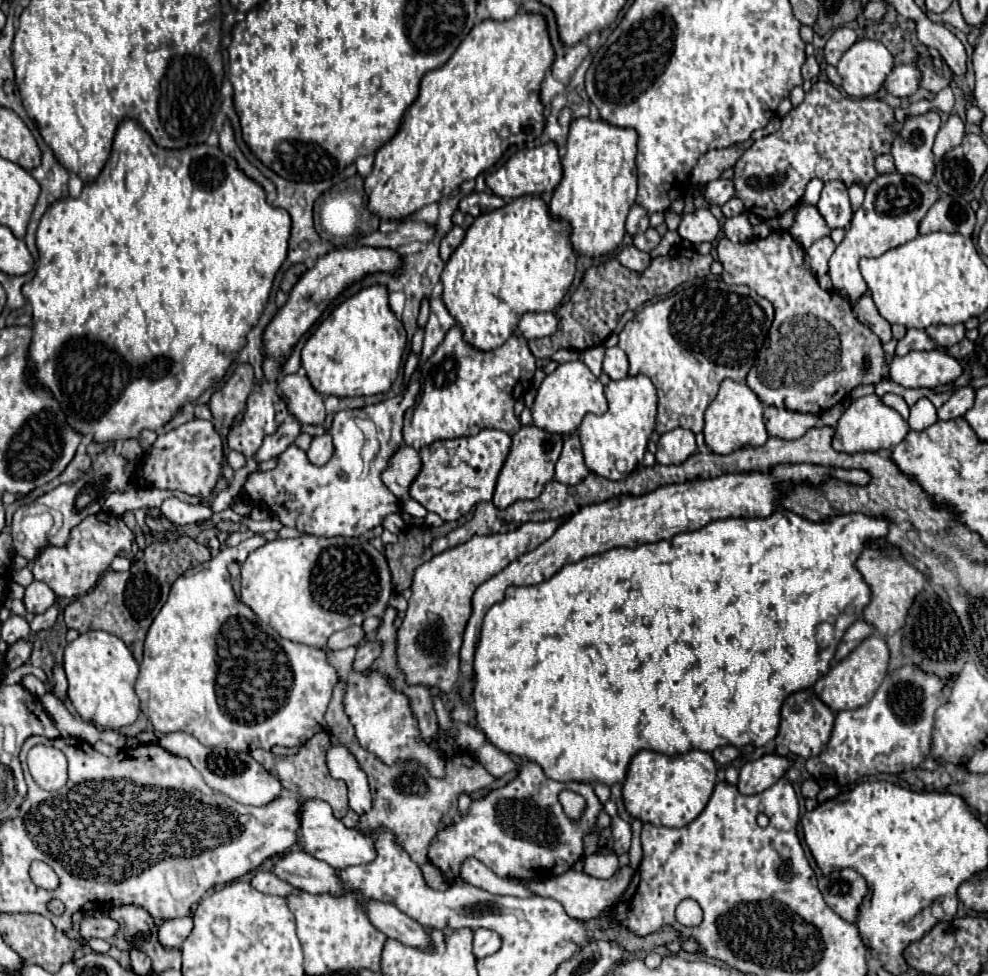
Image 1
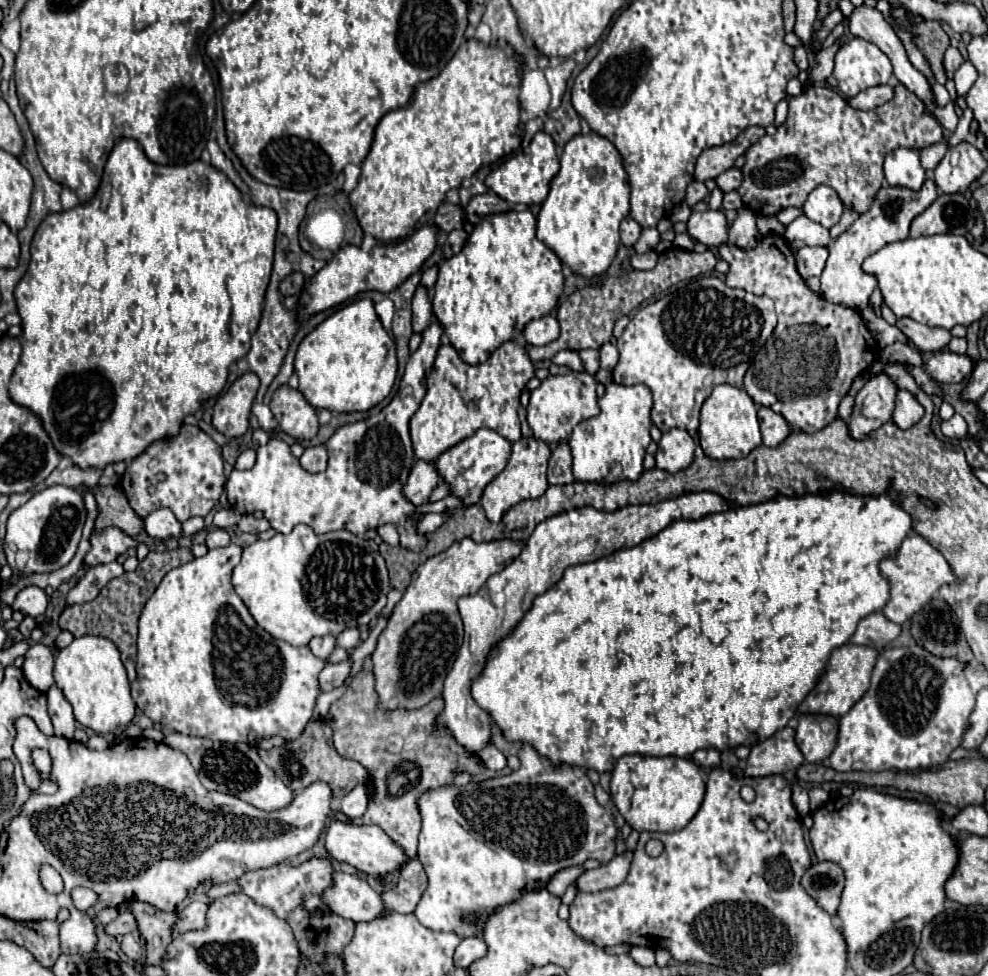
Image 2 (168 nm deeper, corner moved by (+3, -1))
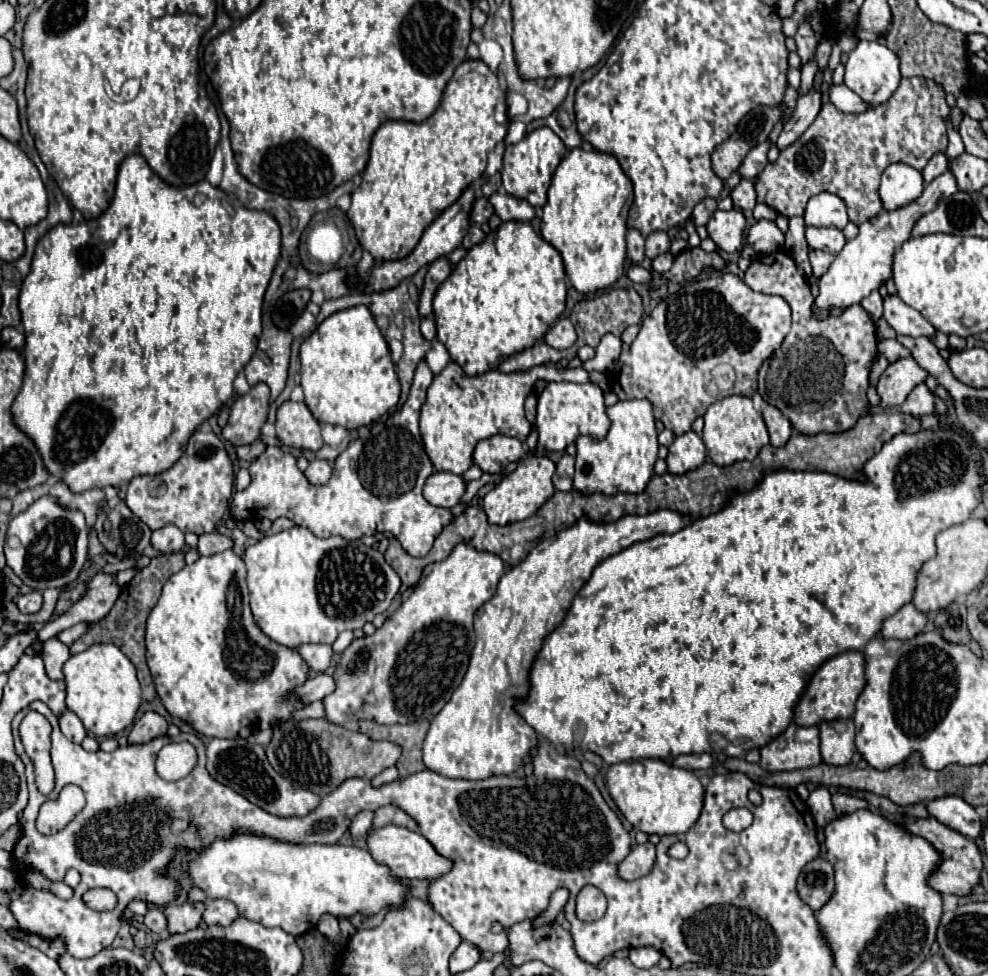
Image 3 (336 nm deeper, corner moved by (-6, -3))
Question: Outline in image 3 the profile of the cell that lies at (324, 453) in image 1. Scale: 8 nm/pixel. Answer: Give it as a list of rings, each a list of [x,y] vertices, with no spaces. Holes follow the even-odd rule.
[[[312,460],[306,468],[306,478],[310,484],[314,486],[320,486],[320,484],[326,484],[330,480],[330,474],[332,474],[332,466],[330,462],[326,460]]]

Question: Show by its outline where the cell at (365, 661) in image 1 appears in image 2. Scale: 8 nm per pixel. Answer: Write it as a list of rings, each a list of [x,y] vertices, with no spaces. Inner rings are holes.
[[[351,658],[337,662],[337,664],[327,664],[323,668],[323,672],[319,674],[319,682],[321,682],[323,692],[339,688],[345,682],[345,678],[349,676],[349,672],[351,672]]]

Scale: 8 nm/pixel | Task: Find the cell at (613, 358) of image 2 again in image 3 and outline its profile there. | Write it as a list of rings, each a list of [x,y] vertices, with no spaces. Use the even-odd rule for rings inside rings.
[[[604,334],[598,348],[596,348],[596,358],[584,362],[584,368],[588,372],[596,370],[596,372],[608,372],[614,368],[618,356],[620,356],[620,348],[622,348],[622,340],[614,334]]]

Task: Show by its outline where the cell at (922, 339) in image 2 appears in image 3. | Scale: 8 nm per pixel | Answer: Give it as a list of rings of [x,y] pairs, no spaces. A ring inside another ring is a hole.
[[[896,294],[884,298],[884,318],[898,332],[906,336],[932,336],[934,326],[922,318],[920,312],[906,306]]]

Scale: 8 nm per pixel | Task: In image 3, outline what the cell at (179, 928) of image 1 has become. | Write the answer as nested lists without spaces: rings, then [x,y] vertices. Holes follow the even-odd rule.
[[[206,900],[204,922],[208,926],[228,926],[240,918],[238,908],[228,900]]]

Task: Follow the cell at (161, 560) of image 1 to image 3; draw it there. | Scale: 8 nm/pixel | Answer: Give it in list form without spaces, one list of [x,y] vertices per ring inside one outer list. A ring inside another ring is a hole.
[[[174,552],[174,554],[168,554],[168,556],[160,554],[160,556],[152,558],[152,562],[144,570],[136,572],[132,582],[122,590],[122,594],[116,600],[110,614],[106,618],[102,618],[100,622],[92,624],[92,630],[74,642],[70,646],[70,652],[78,654],[78,652],[90,648],[92,644],[114,644],[114,646],[118,646],[138,670],[138,680],[142,684],[142,698],[146,702],[152,702],[156,698],[156,688],[154,688],[154,682],[152,682],[152,676],[150,676],[150,670],[148,670],[148,664],[146,664],[146,646],[144,646],[146,620],[148,620],[152,608],[156,606],[156,602],[160,598],[164,582],[184,566],[186,566],[186,562],[184,562],[182,552]]]

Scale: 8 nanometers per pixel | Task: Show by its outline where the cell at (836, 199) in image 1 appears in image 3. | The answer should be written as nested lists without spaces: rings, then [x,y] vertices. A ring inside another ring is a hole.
[[[820,192],[808,200],[804,212],[804,224],[814,228],[834,226],[842,230],[848,224],[846,206],[838,196],[830,192]]]

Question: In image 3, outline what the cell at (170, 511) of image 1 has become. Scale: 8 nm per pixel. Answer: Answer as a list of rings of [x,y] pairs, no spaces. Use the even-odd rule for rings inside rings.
[[[168,524],[160,530],[154,530],[150,542],[158,552],[164,552],[164,554],[178,552],[184,546],[184,532],[180,532],[180,528],[176,528],[174,524]]]

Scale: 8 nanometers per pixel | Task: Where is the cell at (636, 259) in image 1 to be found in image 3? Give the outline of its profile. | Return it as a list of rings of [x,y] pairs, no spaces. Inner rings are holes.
[[[670,252],[660,254],[658,258],[652,260],[652,270],[654,270],[654,272],[666,272],[666,270],[670,270],[672,262],[674,262],[674,256],[672,256]]]

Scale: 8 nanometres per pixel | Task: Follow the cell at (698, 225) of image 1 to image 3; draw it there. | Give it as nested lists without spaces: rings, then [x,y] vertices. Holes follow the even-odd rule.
[[[716,210],[708,222],[708,234],[716,242],[716,246],[728,254],[736,252],[738,246],[744,244],[744,228],[746,218],[740,210]]]

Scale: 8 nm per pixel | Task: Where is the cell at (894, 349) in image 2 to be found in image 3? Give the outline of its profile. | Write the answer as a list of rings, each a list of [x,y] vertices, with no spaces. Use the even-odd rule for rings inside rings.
[[[878,340],[878,354],[888,362],[896,362],[898,358],[910,356],[910,352],[898,340]]]

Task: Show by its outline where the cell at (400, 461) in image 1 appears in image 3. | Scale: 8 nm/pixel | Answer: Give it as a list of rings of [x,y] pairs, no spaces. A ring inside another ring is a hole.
[[[436,472],[426,480],[424,498],[434,506],[454,508],[460,502],[464,490],[466,482],[462,480],[462,476],[450,472]]]

